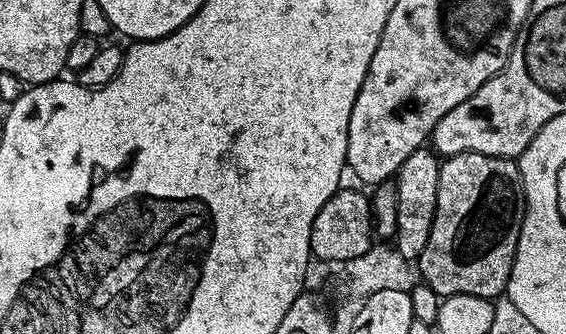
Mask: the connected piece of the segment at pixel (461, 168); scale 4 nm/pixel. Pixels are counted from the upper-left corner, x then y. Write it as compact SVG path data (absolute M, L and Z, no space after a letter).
M483 153L448 156L437 173L437 208L419 260L423 283L440 297L467 293L496 300L497 294L508 288L524 216L525 190L517 159L491 157Z

